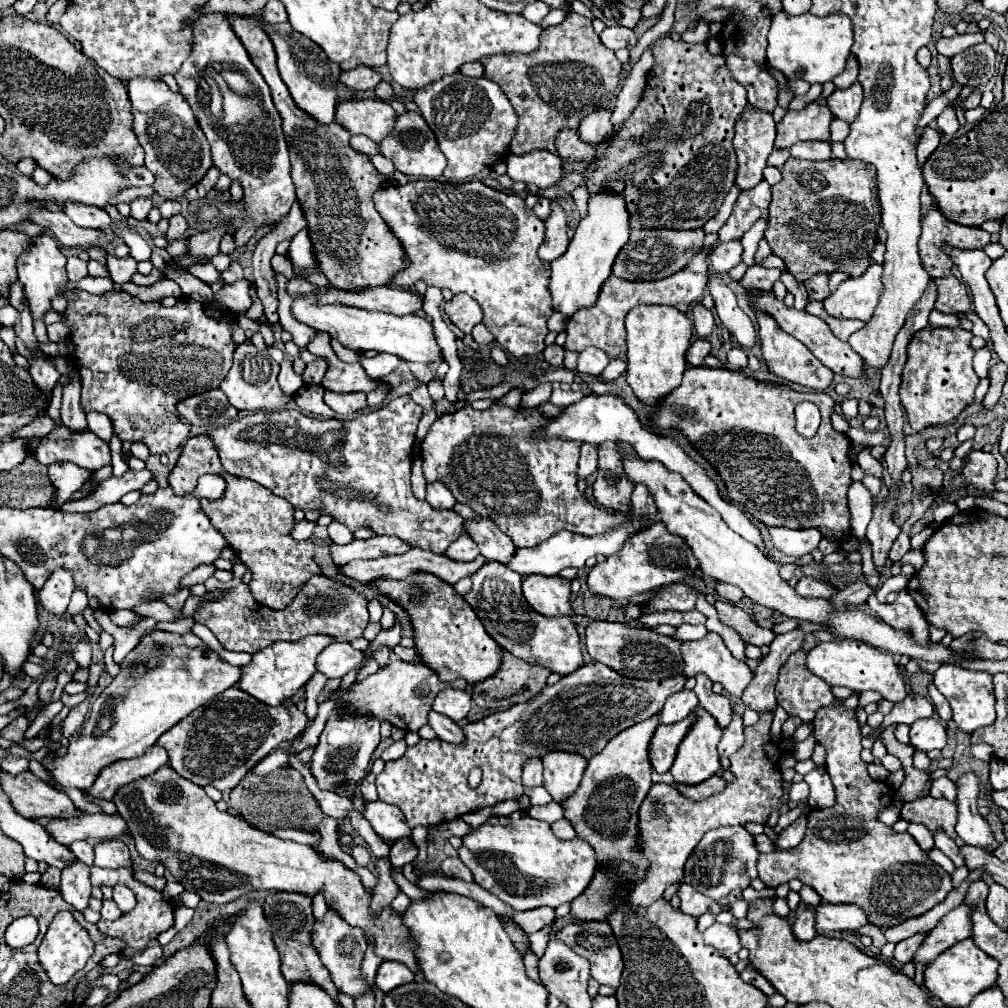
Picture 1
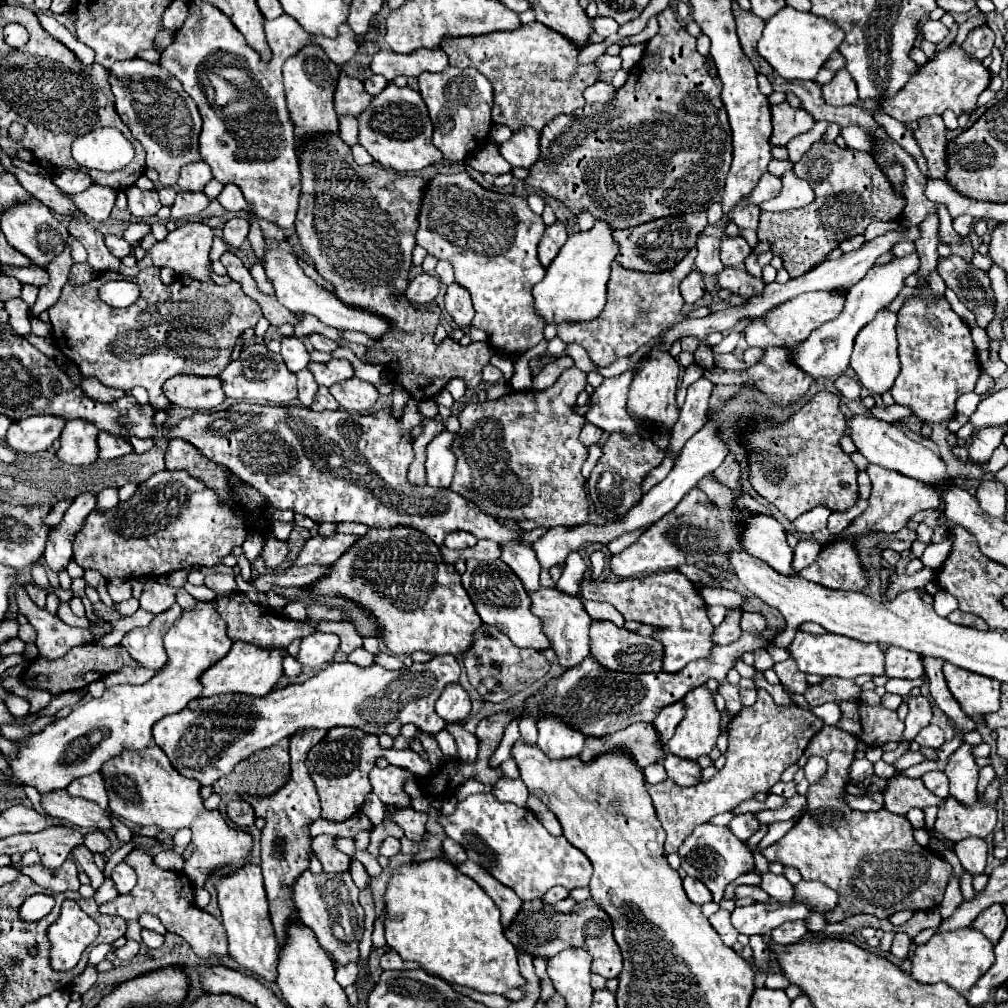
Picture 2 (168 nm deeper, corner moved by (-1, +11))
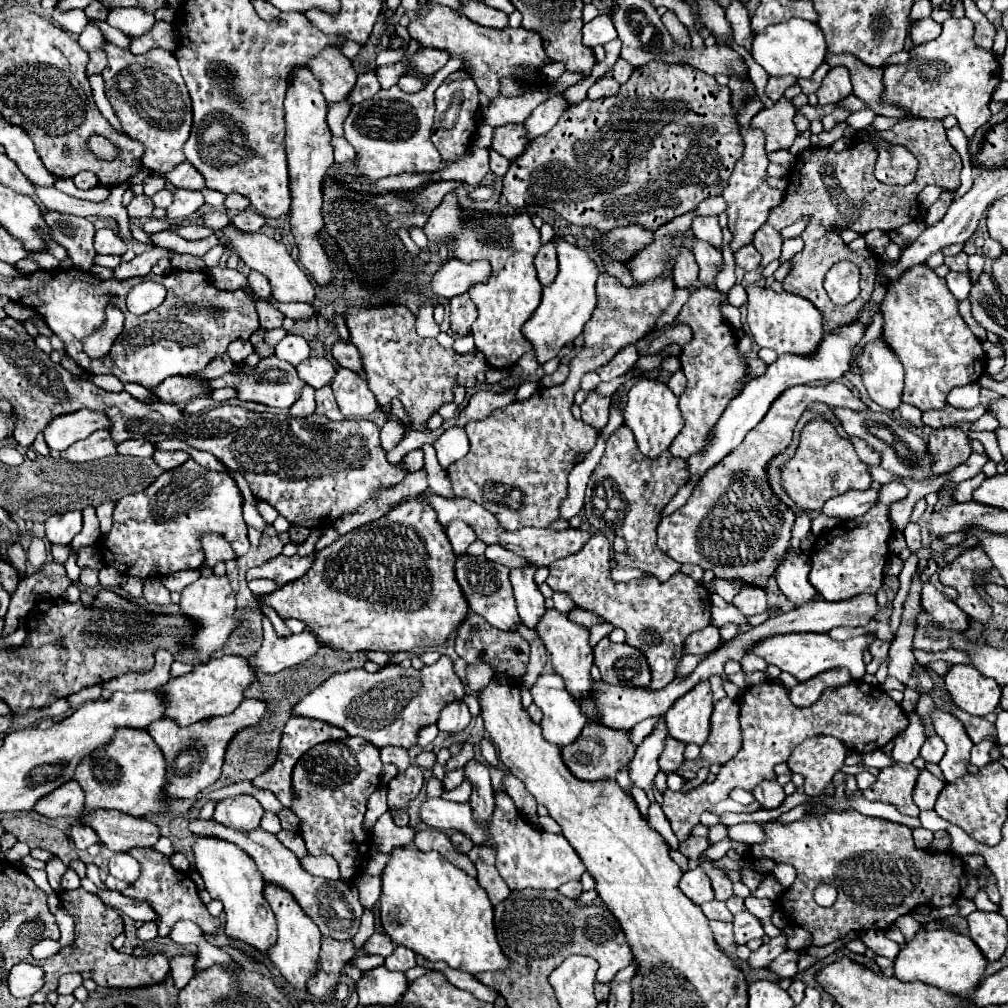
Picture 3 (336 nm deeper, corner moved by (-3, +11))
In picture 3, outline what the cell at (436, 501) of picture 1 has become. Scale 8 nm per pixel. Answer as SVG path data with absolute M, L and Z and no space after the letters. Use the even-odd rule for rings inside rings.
M449 428L445 430L435 442L433 442L435 450L437 450L437 460L439 464L447 470L453 462L461 460L467 452L469 452L469 440L463 428Z

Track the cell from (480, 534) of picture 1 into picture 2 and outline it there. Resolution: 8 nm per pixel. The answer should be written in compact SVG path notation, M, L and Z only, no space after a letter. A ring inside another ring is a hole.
M509 542L503 546L503 554L501 560L513 568L513 572L519 576L519 580L523 582L527 594L531 594L533 590L539 588L539 562L537 556L533 554L531 546L525 546L521 542Z

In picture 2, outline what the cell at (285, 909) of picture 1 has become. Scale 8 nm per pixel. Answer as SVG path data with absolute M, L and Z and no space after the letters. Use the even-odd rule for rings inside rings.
M297 730L293 738L289 738L289 756L291 756L291 776L289 782L269 798L253 798L241 794L241 798L249 800L255 814L265 818L265 828L261 832L261 868L265 876L265 892L269 900L269 912L271 922L275 928L275 936L279 944L287 938L287 926L297 918L295 904L291 902L291 886L293 882L309 868L309 856L311 856L311 838L309 838L309 824L319 818L319 798L317 790L313 786L313 780L307 774L305 756L307 752L321 742L321 738L327 734L327 730Z

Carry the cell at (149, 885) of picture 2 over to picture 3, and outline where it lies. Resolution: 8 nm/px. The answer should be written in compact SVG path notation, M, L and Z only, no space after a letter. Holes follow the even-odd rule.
M133 848L127 854L131 854L141 864L141 876L131 886L127 886L123 890L123 896L147 902L159 914L159 920L161 920L161 924L159 924L159 936L169 936L171 928L179 920L191 920L191 922L195 922L203 930L203 934L217 934L217 930L221 926L221 920L213 918L207 912L205 904L199 898L195 882L185 872L175 870L169 864L167 856L155 852L153 848Z

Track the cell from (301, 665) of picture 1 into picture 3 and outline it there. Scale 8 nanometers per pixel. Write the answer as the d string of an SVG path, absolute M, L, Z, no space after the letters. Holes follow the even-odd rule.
M221 656L213 658L205 666L193 668L189 674L171 678L163 692L169 698L169 708L167 714L169 718L177 720L181 726L189 726L197 720L211 718L211 716L225 716L235 710L235 706L241 704L245 698L247 688L255 682L255 672L249 666L249 658L245 656Z

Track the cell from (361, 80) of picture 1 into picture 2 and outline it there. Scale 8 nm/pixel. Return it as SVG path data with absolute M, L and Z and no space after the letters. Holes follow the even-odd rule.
M379 50L371 62L371 72L385 76L389 82L397 76L419 76L423 72L439 72L447 68L447 54L437 50L415 50L413 54L397 54L393 50Z

